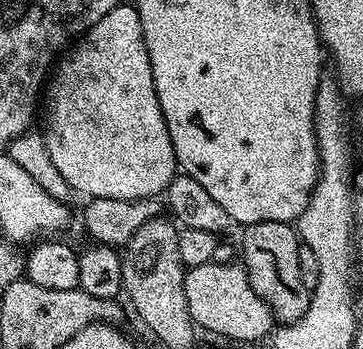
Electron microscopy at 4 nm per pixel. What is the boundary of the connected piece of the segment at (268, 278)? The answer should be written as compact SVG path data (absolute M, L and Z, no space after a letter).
M259 222L248 225L244 232L245 237L239 240L239 256L255 292L269 303L270 310L281 324L303 318L310 291L303 282L303 270L299 266L299 250L303 244L296 227L292 223Z

